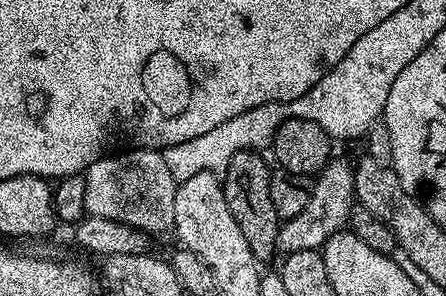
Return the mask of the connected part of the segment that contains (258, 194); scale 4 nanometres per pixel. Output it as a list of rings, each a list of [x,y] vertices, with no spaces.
[[[256,151],[236,153],[230,159],[228,168],[222,174],[222,184],[226,203],[230,207],[230,215],[238,219],[238,227],[242,227],[242,235],[246,235],[246,243],[250,243],[250,251],[254,251],[257,262],[265,263],[277,252],[276,240],[280,234],[282,218],[274,211],[274,203],[270,199],[270,183],[273,170],[263,161]]]

